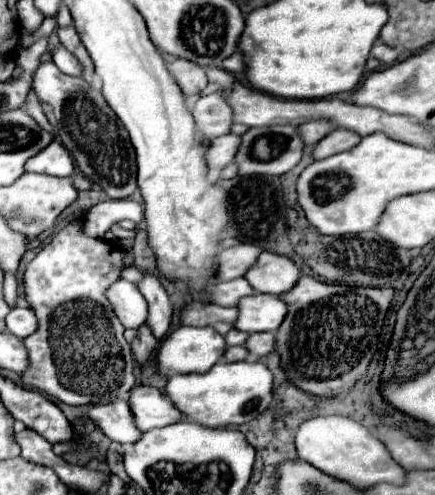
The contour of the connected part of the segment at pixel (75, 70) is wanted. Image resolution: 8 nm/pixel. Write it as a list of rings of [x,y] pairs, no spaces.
[[[54,45],[54,49],[50,51],[52,53],[52,59],[54,63],[66,73],[66,75],[80,75],[82,69],[80,69],[80,63],[74,59],[74,55],[70,55],[66,49],[62,49],[62,45]]]

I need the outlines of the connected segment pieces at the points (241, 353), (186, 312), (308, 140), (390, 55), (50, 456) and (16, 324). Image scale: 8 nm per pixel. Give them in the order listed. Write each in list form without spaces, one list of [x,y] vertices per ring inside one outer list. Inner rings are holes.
[[[228,347],[222,359],[224,361],[244,361],[248,359],[248,351],[244,347]]]
[[[190,301],[182,311],[180,311],[180,323],[182,325],[196,325],[196,327],[214,327],[218,333],[228,333],[232,329],[232,321],[236,319],[238,311],[234,307],[220,307],[212,303],[202,303],[202,301]]]
[[[310,121],[298,127],[298,133],[304,141],[304,145],[316,145],[324,135],[328,135],[332,131],[328,121]]]
[[[376,41],[374,47],[372,47],[372,57],[376,57],[376,59],[382,61],[382,63],[388,63],[388,65],[390,65],[398,55],[400,55],[400,49],[392,49],[392,47],[384,45],[382,41]]]
[[[24,429],[16,437],[22,437],[22,455],[26,461],[56,467],[56,453],[52,451],[52,445],[46,443],[46,439],[42,439],[36,431]]]
[[[14,307],[14,309],[10,309],[10,313],[8,313],[8,317],[6,317],[6,327],[8,327],[10,333],[14,333],[16,337],[24,339],[24,337],[28,337],[30,333],[36,331],[38,321],[36,321],[36,315],[34,315],[32,309]]]

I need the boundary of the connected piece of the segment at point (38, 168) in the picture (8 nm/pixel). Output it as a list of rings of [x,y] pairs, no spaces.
[[[52,141],[46,149],[42,149],[42,153],[36,153],[34,157],[30,157],[30,161],[26,161],[26,171],[46,173],[54,177],[70,177],[74,173],[72,163],[74,161],[68,149],[62,147],[62,143]]]

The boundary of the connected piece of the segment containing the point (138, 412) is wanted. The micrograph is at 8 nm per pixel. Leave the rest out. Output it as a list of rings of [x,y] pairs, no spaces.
[[[146,385],[134,387],[130,391],[128,405],[132,409],[134,423],[142,433],[182,419],[182,413],[176,411],[156,387],[146,387]]]

